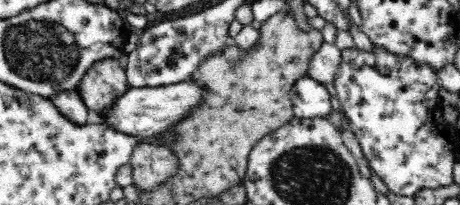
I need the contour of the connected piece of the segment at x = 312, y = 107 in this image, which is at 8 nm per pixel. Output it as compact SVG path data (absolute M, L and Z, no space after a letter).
M308 76L299 79L290 95L294 115L298 118L324 117L332 109L329 97L321 83Z

